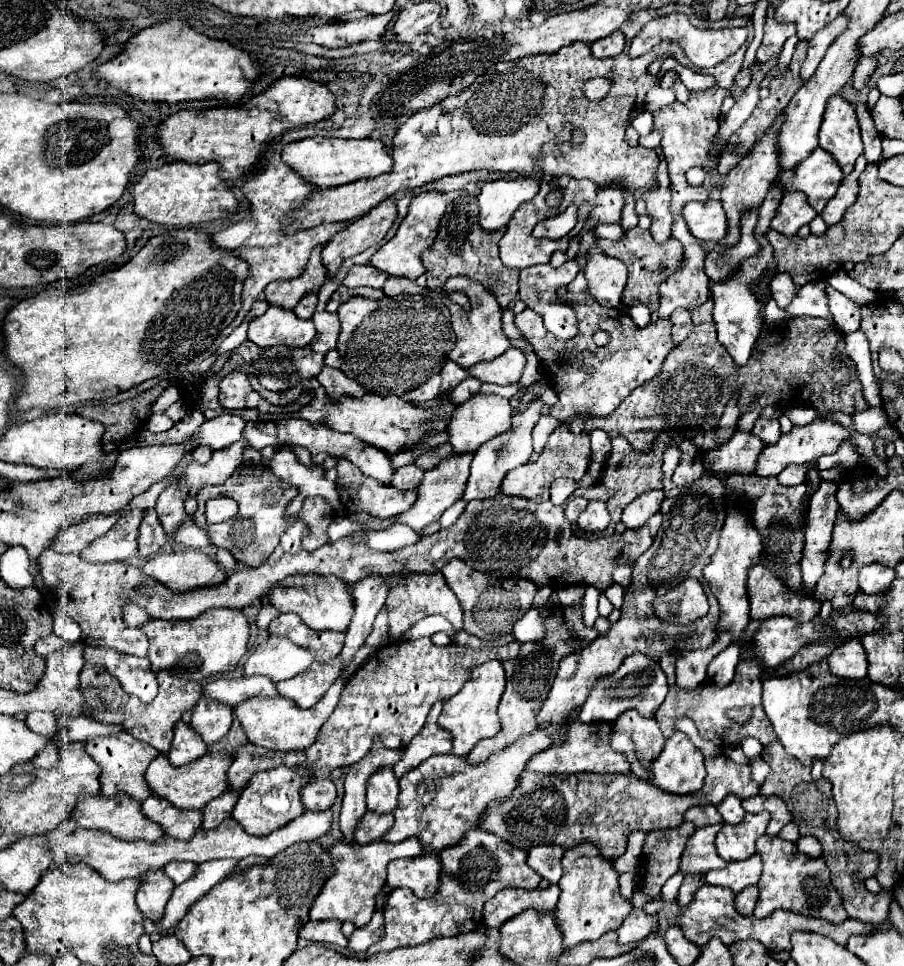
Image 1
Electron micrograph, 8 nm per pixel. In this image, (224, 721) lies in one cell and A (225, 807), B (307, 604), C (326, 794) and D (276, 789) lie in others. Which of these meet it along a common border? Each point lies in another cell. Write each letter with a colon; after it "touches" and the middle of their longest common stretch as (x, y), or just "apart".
A: apart
B: apart
C: apart
D: apart

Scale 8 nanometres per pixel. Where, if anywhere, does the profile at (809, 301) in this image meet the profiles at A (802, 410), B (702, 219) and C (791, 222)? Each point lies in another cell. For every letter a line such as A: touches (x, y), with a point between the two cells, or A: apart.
A: apart
B: apart
C: apart

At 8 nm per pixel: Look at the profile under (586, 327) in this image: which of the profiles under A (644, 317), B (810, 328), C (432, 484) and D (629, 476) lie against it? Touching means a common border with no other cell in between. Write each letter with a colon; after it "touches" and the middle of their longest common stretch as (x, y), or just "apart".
A: touches (634, 322)
B: touches (647, 381)
C: apart
D: apart

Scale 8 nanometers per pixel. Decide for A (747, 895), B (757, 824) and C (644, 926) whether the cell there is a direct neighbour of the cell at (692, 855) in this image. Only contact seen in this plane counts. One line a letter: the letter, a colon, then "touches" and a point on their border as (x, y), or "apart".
A: apart
B: touches (716, 848)
C: apart

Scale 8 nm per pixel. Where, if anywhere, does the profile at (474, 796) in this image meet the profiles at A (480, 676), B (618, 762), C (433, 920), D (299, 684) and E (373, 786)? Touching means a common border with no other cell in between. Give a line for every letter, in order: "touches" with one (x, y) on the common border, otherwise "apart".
A: touches (457, 755)
B: touches (552, 746)
C: touches (460, 840)
D: apart
E: touches (398, 795)

